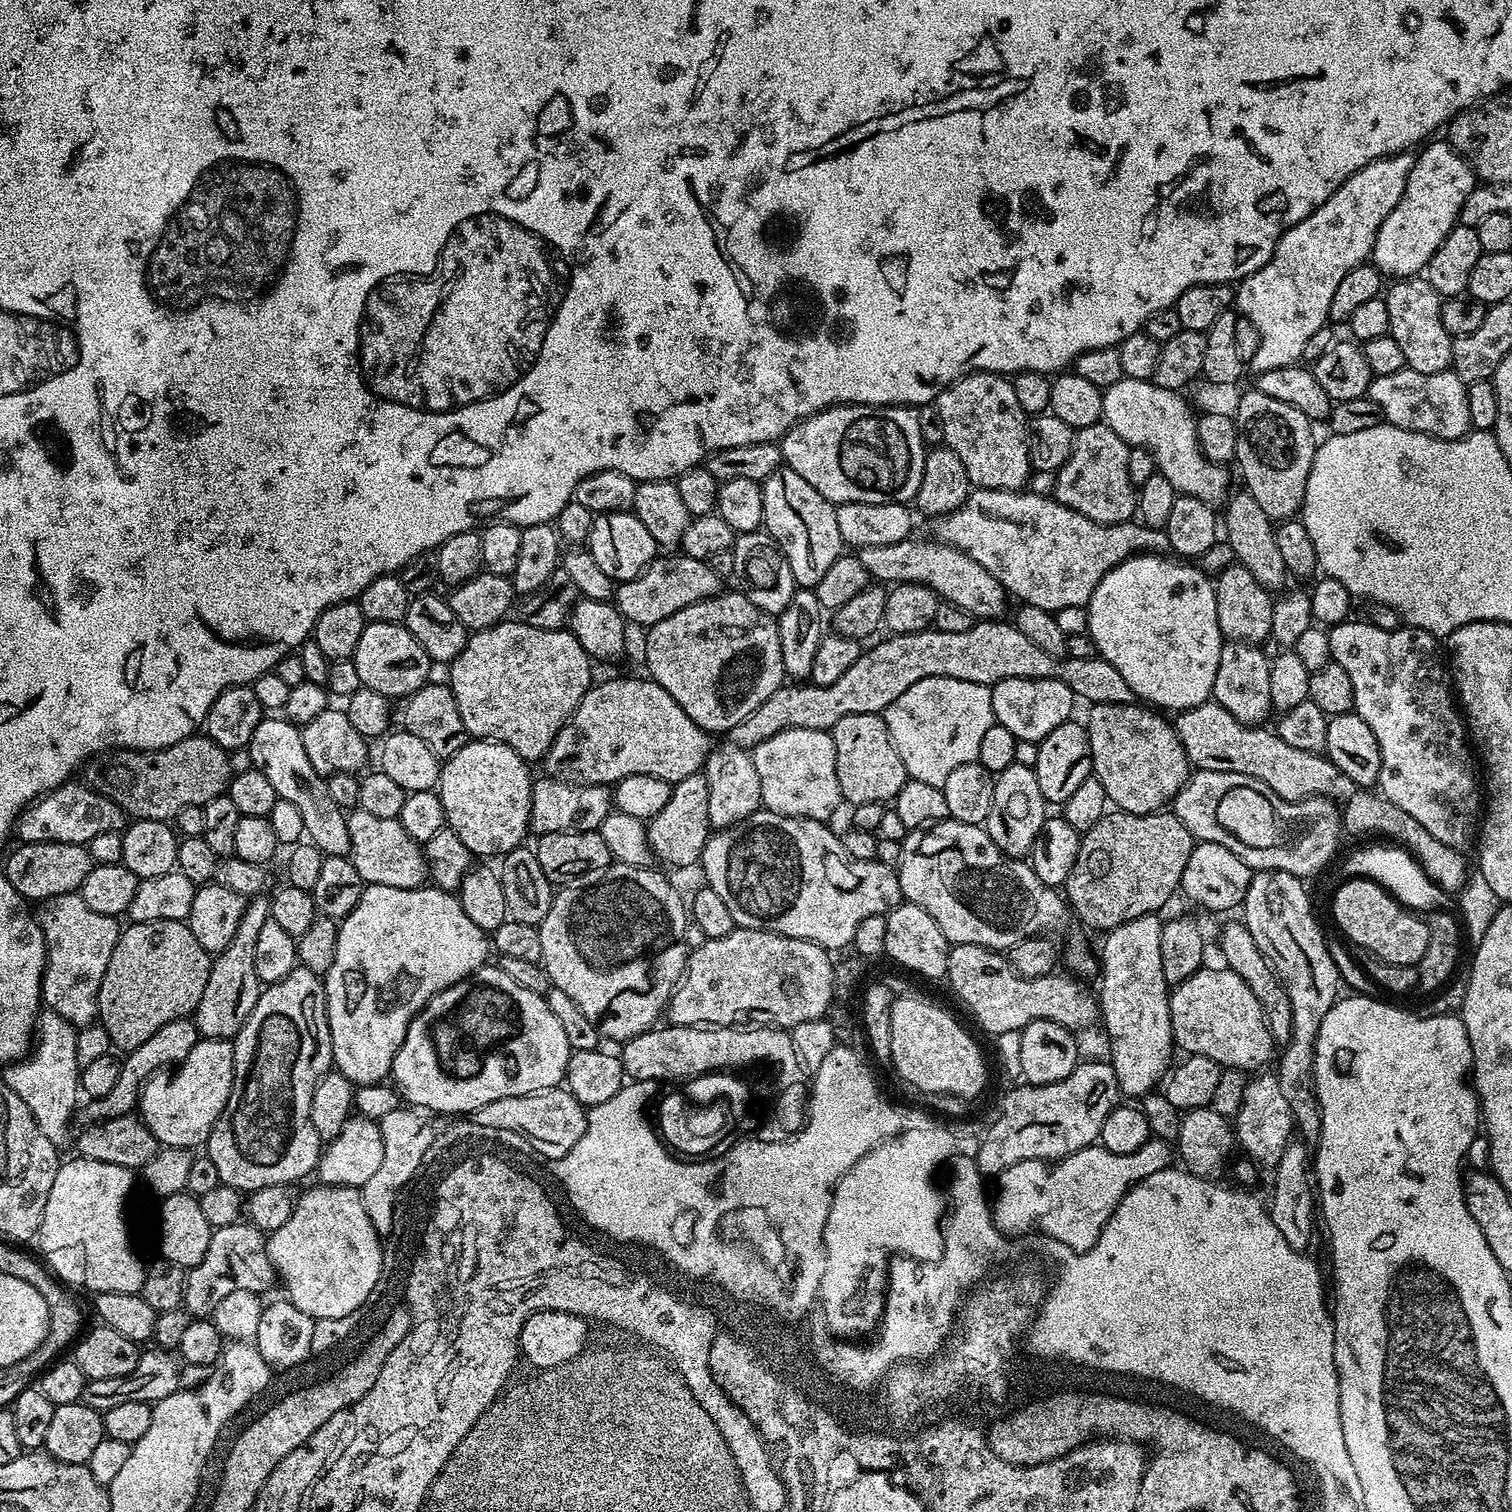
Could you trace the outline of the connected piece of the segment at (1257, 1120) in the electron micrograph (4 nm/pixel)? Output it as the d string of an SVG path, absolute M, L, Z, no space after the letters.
M1264 1070L1253 1075L1246 1086L1246 1094L1242 1094L1242 1106L1234 1117L1234 1136L1245 1148L1247 1159L1261 1169L1275 1169L1278 1158L1282 1158L1282 1150L1294 1136L1294 1123L1284 1095L1279 1090L1275 1071Z

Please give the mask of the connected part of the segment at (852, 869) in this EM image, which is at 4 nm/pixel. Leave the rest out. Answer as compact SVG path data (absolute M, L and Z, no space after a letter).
M759 810L729 828L709 835L699 865L704 871L707 887L712 888L730 910L735 927L777 932L835 950L853 943L853 936L864 919L885 915L902 903L897 869L881 864L877 859L850 858L843 839L835 836L828 827L822 820L803 820Z

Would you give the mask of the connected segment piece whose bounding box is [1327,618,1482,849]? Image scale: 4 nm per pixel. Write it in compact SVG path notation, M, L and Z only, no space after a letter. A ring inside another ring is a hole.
M1346 619L1327 629L1328 648L1332 651L1331 659L1334 663L1350 674L1350 683L1354 685L1356 715L1362 718L1362 722L1366 722L1366 726L1370 726L1370 730L1374 730L1374 738L1378 738L1378 750L1382 754L1378 791L1381 796L1394 802L1394 806L1406 810L1410 818L1426 826L1426 830L1430 830L1438 842L1463 849L1464 843L1471 836L1473 839L1478 832L1482 788L1476 785L1477 761L1466 735L1466 721L1450 683L1450 672L1446 667L1441 641L1420 628L1379 628L1376 624L1363 624L1356 619Z

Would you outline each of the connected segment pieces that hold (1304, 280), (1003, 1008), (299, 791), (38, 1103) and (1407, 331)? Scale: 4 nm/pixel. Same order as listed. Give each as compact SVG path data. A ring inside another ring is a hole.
M1411 151L1399 152L1396 156L1384 156L1380 160L1362 166L1318 210L1314 210L1302 222L1290 226L1278 238L1274 246L1274 254L1254 274L1245 280L1239 281L1234 292L1234 304L1239 315L1244 316L1252 323L1254 331L1260 335L1260 341L1250 356L1250 368L1253 373L1259 374L1266 370L1278 370L1282 366L1297 363L1306 350L1306 342L1317 330L1322 330L1329 323L1328 311L1330 302L1334 298L1334 289L1354 270L1354 266L1365 263L1372 255L1374 238L1386 222L1386 214L1398 206L1398 198L1402 198L1402 190L1406 190L1406 178L1412 169L1414 156Z
M954 944L948 950L948 974L946 984L956 991L956 996L968 1007L968 1012L980 1023L984 1032L992 1032L993 1037L1006 1034L1007 1031L1019 1032L1030 1022L1035 1020L1049 1020L1058 1022L1058 1026L1069 1030L1088 1028L1099 1021L1100 1006L1097 997L1087 988L1083 979L1072 974L1051 974L1042 977L1022 977L1012 968L1007 955L1001 954L995 948L983 948L973 944Z
M265 718L260 721L254 738L250 738L246 749L252 766L273 784L277 797L293 806L298 806L304 823L304 834L310 843L324 856L348 856L350 830L345 809L339 808L327 792L328 781L314 770L306 749L302 747L300 728L283 718Z
M47 1010L41 1011L34 1029L34 1043L28 1055L23 1060L16 1061L15 1064L7 1065L2 1072L6 1086L10 1086L10 1090L14 1090L14 1094L18 1094L18 1098L22 1102L26 1102L26 1110L30 1110L34 1122L38 1122L38 1130L42 1130L42 1134L46 1134L46 1138L50 1138L50 1142L57 1146L63 1146L68 1140L68 1123L72 1120L72 1110L76 1106L76 1095L80 1096L82 1092L80 1085L81 1066L74 1047L75 1037L76 1028L70 1022L66 1022L66 1018Z
M1420 274L1397 279L1392 289L1386 292L1386 310L1390 310L1388 335L1398 342L1405 365L1418 374L1438 374L1452 366L1452 341L1454 337L1442 326L1442 297Z

